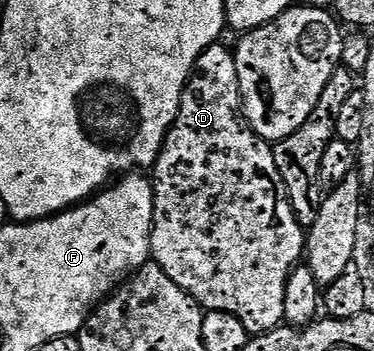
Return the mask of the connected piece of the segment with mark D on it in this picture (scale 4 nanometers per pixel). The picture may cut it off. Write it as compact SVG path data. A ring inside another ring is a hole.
M222 43L208 46L194 61L194 69L187 77L186 84L182 87L182 95L178 99L178 111L169 122L162 149L158 152L158 160L152 166L154 222L150 231L150 255L153 264L159 265L168 275L168 279L172 279L172 283L176 283L190 298L197 301L203 310L231 313L247 329L247 334L257 335L278 328L284 321L284 291L290 277L290 272L286 270L286 261L290 261L290 245L286 245L286 237L282 237L278 229L270 229L270 217L290 217L293 211L284 183L280 179L280 171L276 167L271 142L255 135L253 129L240 116L239 105L238 76L233 52L229 48L225 49Z

